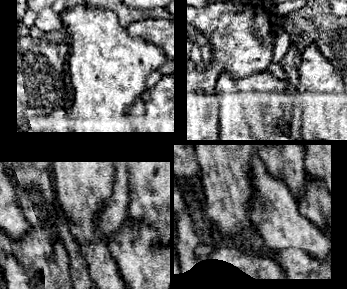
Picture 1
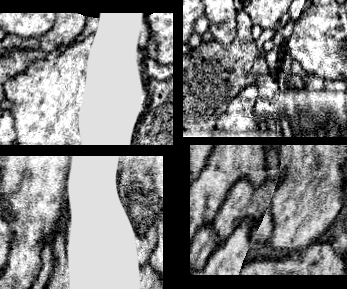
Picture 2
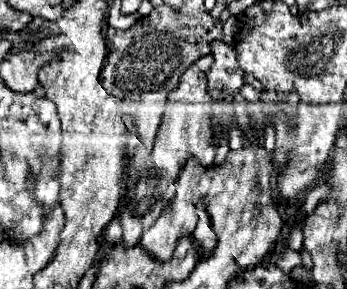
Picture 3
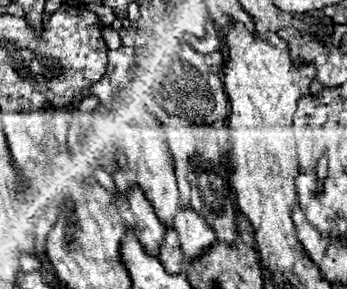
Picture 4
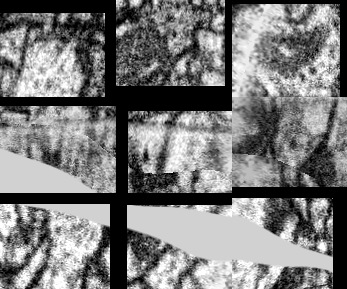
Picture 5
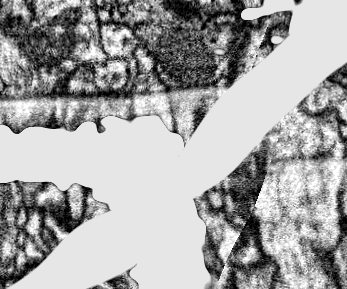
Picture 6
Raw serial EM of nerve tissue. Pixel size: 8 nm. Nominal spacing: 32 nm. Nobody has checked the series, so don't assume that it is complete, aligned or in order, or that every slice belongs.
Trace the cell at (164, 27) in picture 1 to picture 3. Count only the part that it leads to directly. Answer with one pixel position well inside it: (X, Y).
(19, 70)

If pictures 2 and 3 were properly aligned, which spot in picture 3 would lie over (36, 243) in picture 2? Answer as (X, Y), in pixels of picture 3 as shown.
(92, 231)

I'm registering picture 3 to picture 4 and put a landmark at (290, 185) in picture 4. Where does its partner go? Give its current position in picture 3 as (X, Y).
(62, 193)

